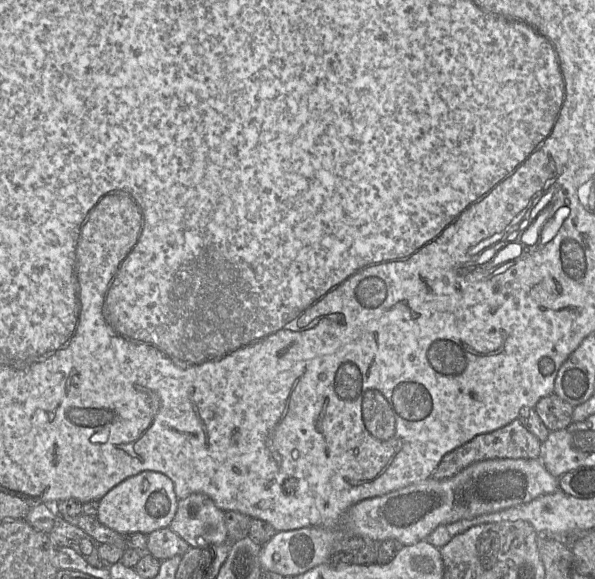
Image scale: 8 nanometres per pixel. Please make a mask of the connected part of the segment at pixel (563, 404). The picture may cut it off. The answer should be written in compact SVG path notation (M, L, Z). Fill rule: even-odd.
M552 393L537 402L535 411L550 431L557 431L572 423L574 407L557 394Z

